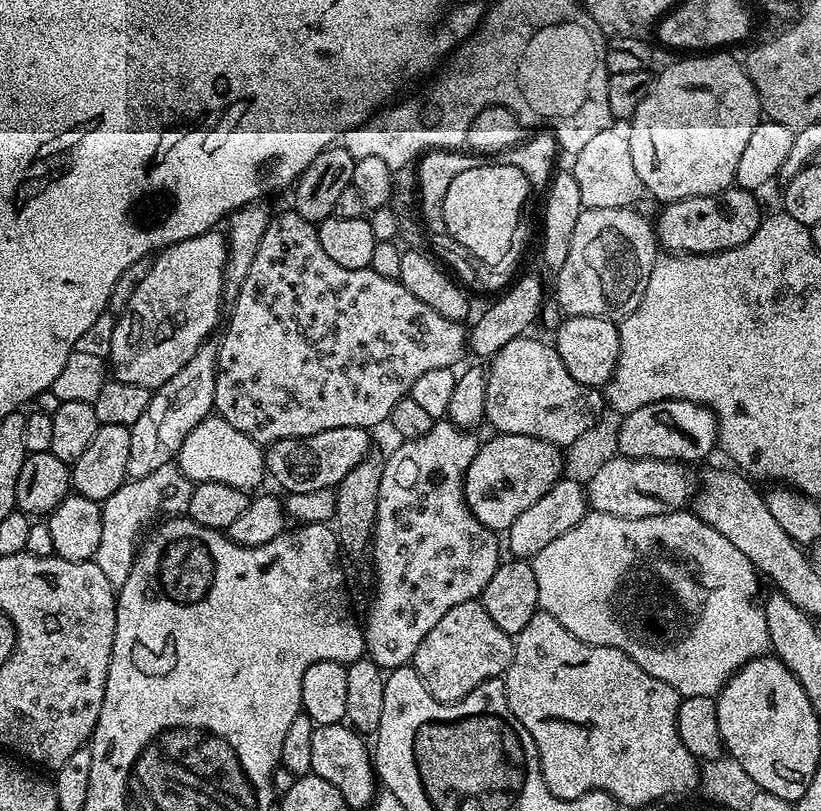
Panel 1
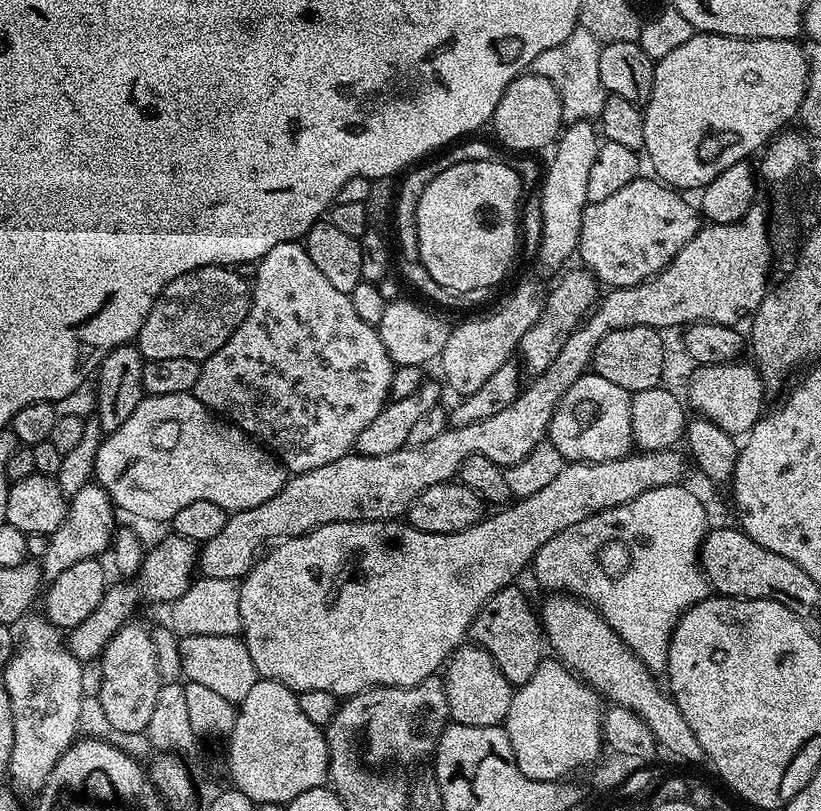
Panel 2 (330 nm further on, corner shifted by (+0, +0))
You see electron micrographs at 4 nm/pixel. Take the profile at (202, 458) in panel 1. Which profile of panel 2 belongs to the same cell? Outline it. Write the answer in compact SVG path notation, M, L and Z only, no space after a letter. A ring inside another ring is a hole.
M191 392L145 395L122 426L103 437L94 477L121 513L164 522L190 502L214 502L230 514L250 510L280 492L287 479L287 468L269 449L202 406Z

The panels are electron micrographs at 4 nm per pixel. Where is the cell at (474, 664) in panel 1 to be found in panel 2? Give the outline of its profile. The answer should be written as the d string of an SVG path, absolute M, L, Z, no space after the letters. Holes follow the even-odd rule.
M465 642L448 657L442 672L448 715L466 726L500 726L508 716L514 686L498 670L494 658L475 642Z

